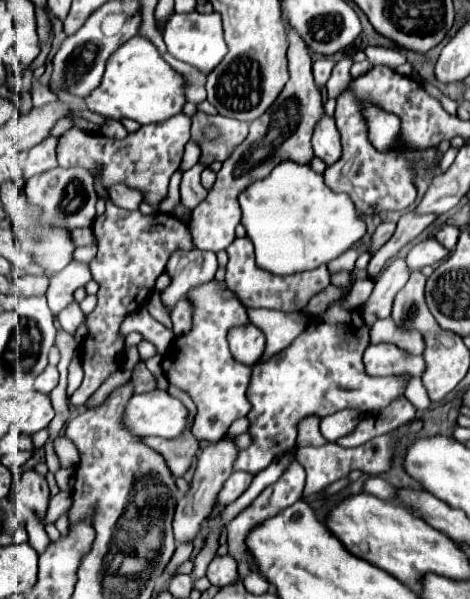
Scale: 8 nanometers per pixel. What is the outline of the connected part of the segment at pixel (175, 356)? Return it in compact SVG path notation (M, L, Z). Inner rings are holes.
M215 278L201 286L193 286L185 298L193 304L191 330L173 338L169 350L163 356L161 368L167 382L187 392L197 406L193 436L197 440L217 442L225 436L231 422L245 416L249 410L245 390L249 384L251 368L233 362L227 344L229 330L249 324L249 316L237 294L229 290L225 282L217 282Z

